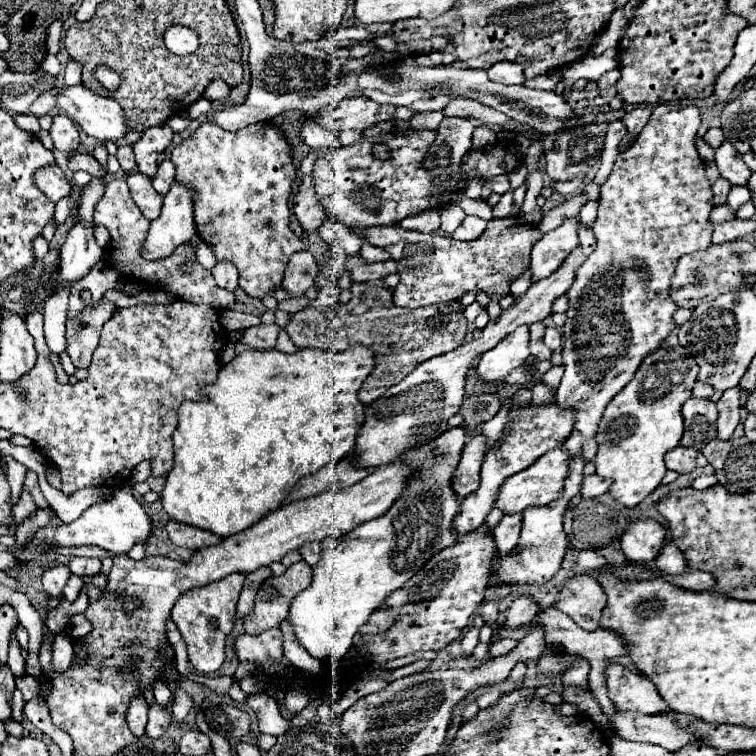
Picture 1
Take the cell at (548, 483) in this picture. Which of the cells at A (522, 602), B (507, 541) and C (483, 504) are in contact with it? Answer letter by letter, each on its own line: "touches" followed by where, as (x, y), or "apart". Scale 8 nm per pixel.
A: apart
B: touches (511, 513)
C: touches (521, 470)

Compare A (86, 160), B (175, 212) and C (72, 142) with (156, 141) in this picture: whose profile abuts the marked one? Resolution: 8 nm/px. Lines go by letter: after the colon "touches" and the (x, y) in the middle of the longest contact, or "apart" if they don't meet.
A: apart
B: apart
C: apart

